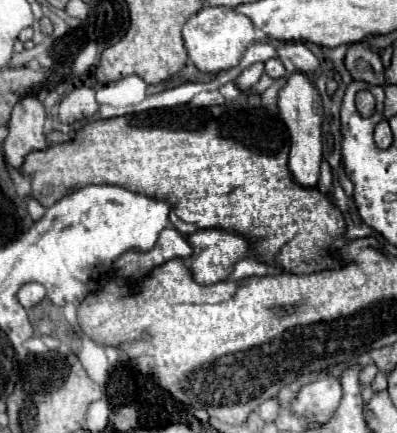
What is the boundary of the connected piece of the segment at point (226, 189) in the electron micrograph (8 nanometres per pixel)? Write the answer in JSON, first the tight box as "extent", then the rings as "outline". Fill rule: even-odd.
{"extent":[21,102,347,274],"outline":[[[229,102],[229,104],[221,104],[221,106],[207,106],[207,108],[179,106],[179,108],[171,108],[171,110],[149,110],[149,112],[141,112],[141,114],[127,114],[127,116],[117,116],[117,118],[109,118],[109,120],[89,122],[85,128],[81,128],[77,132],[73,142],[61,144],[61,146],[49,146],[47,150],[39,150],[39,152],[29,154],[25,158],[21,174],[23,174],[23,178],[27,178],[31,182],[33,196],[41,204],[45,202],[47,206],[61,200],[63,196],[67,196],[71,192],[77,192],[83,186],[89,186],[89,184],[125,186],[127,190],[133,190],[139,194],[149,194],[151,198],[169,198],[169,202],[173,202],[173,206],[177,206],[177,210],[173,210],[173,214],[169,214],[169,220],[185,236],[191,236],[195,230],[203,230],[203,228],[219,228],[219,230],[233,230],[233,232],[245,234],[253,242],[253,252],[263,256],[261,258],[263,262],[273,264],[273,266],[283,266],[285,270],[289,270],[293,274],[309,274],[309,272],[333,270],[333,268],[345,266],[345,262],[339,256],[333,256],[333,244],[337,240],[345,238],[345,232],[347,232],[343,212],[335,206],[335,202],[329,194],[323,194],[317,188],[305,188],[305,186],[297,184],[291,176],[289,166],[287,166],[287,158],[289,158],[289,134],[287,134],[287,128],[279,116],[273,116],[263,106],[257,106],[251,102]]]}

